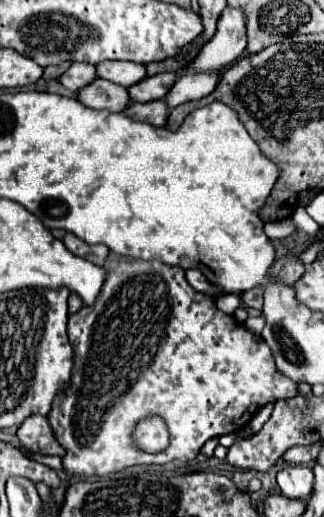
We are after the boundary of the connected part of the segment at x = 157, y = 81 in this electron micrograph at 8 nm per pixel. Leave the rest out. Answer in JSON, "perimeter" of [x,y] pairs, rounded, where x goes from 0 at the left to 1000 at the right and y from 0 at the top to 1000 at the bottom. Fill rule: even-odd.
{"perimeter":[[[509,139],[485,147],[454,147],[435,159],[410,162],[398,170],[398,190],[404,197],[466,197],[466,193],[497,193],[546,155],[546,143]]]}

